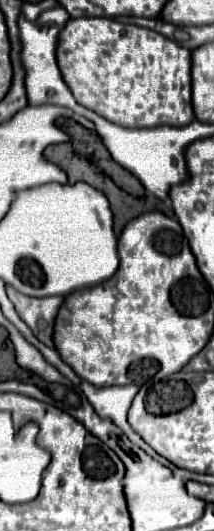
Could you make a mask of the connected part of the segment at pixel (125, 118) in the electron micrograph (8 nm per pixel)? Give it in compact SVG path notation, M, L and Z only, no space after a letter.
M76 18L60 34L56 58L78 104L118 126L186 126L194 120L192 52L158 32L108 18Z

